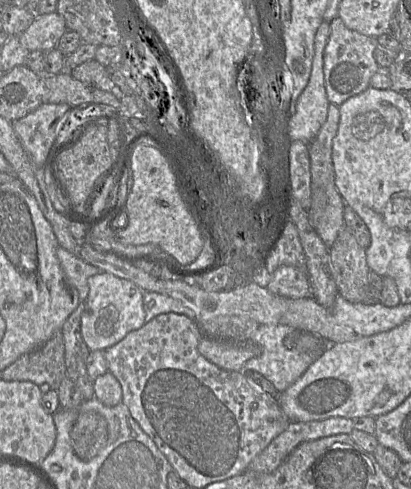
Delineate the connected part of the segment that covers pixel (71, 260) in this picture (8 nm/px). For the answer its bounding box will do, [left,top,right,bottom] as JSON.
[56,246,104,303]

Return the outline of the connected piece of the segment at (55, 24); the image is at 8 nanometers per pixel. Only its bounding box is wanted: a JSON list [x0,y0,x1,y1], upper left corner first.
[19,12,66,52]

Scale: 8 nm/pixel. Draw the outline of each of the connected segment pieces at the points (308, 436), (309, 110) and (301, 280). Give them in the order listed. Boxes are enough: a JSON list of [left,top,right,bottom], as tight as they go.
[[248,417,353,473],[287,20,330,144],[268,266,311,298]]

